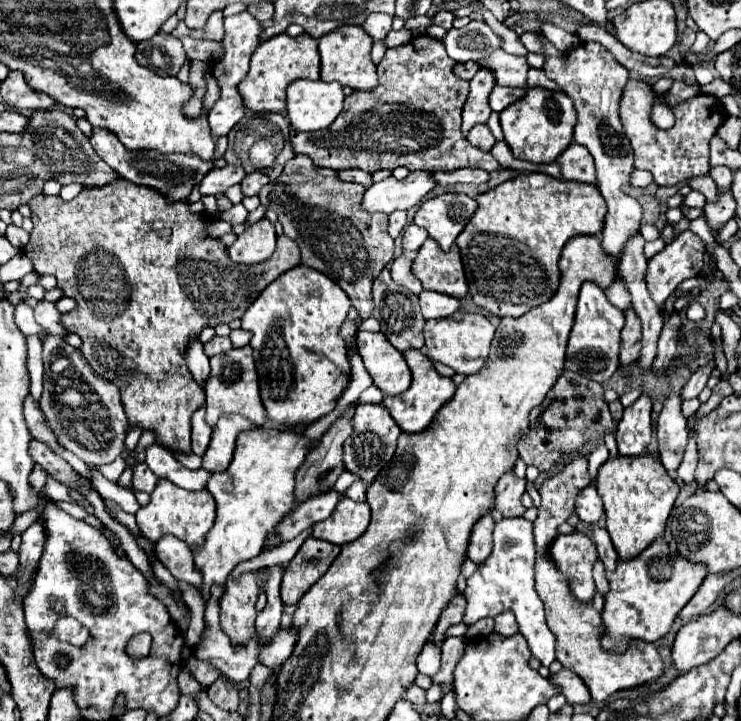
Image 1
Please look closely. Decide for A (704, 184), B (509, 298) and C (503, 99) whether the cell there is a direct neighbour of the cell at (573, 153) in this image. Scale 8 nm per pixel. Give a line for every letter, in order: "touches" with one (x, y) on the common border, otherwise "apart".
A: apart
B: touches (576, 181)
C: apart

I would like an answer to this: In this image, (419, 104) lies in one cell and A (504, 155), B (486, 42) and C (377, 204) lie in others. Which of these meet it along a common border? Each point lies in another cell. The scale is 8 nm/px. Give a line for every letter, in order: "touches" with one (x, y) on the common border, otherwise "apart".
A: touches (496, 160)
B: touches (447, 52)
C: touches (421, 170)

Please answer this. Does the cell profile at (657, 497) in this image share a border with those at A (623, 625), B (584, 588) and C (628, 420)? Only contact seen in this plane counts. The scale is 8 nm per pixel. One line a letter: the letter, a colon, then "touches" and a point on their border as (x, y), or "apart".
A: touches (641, 552)
B: apart
C: touches (632, 455)

